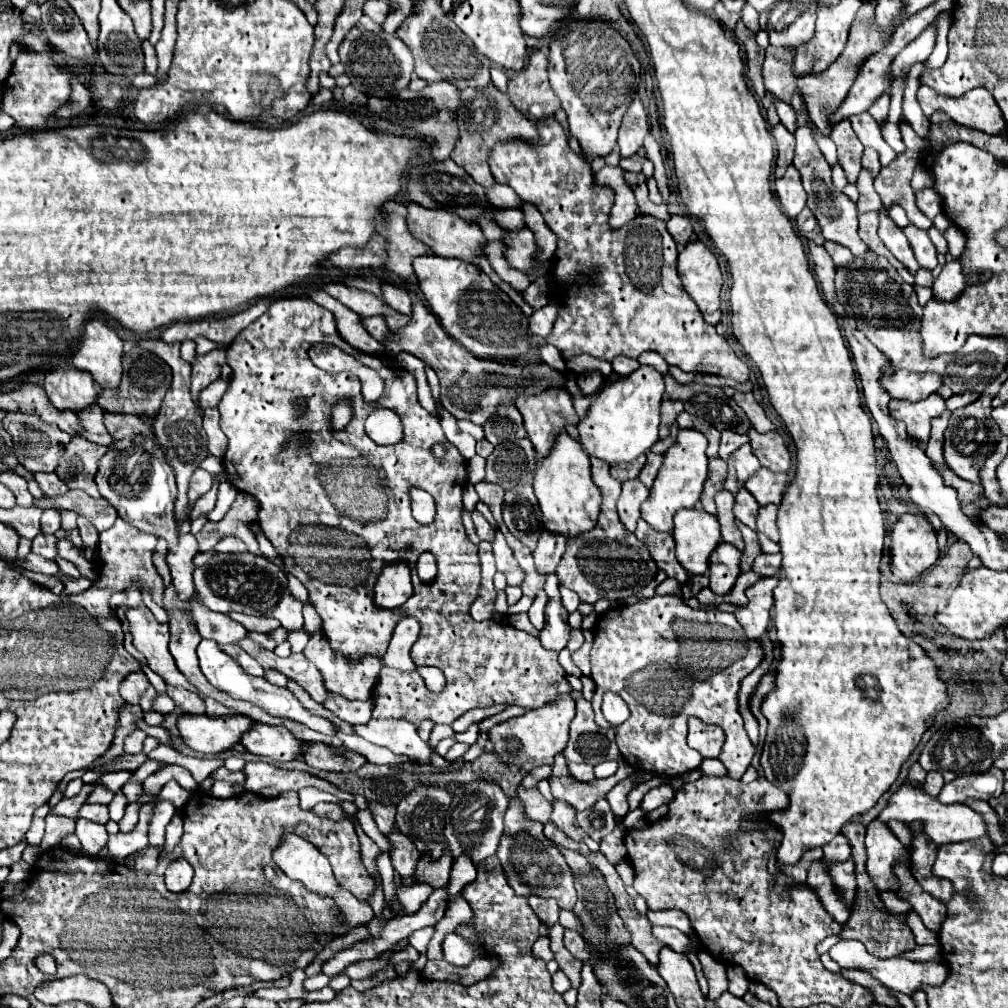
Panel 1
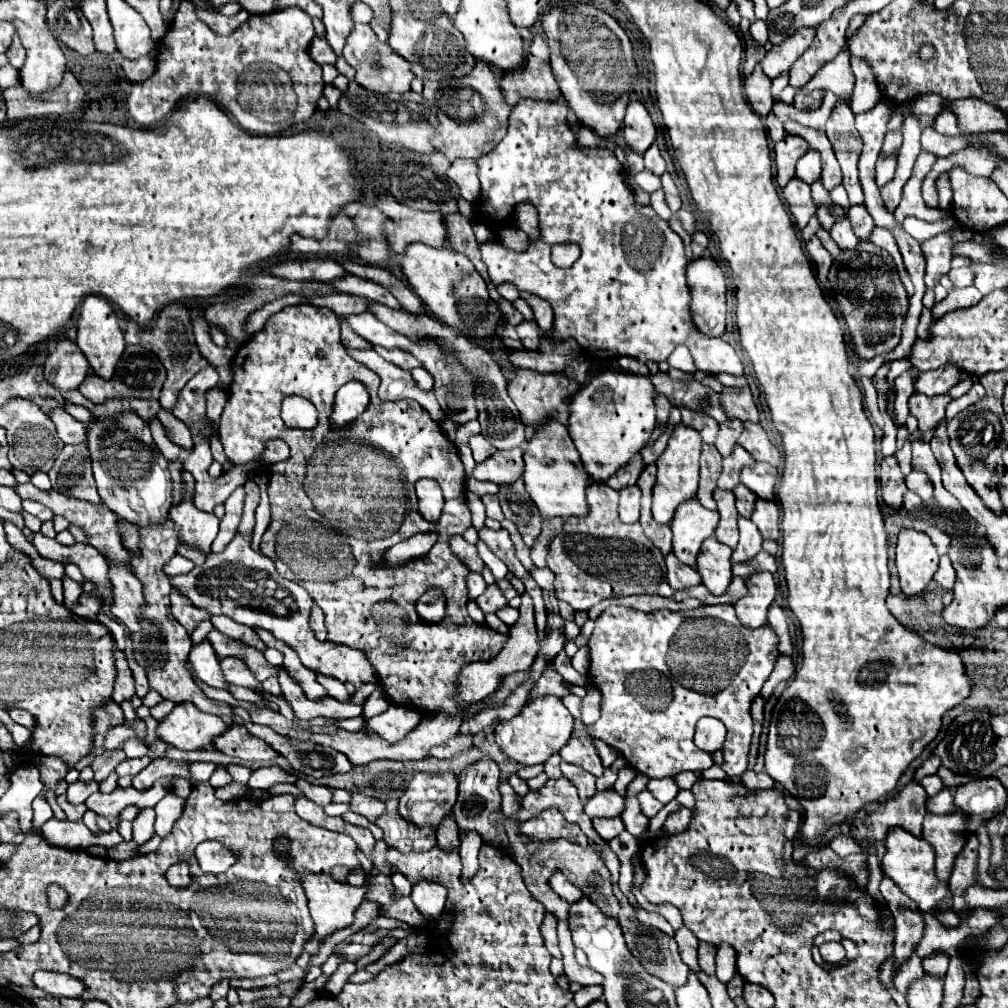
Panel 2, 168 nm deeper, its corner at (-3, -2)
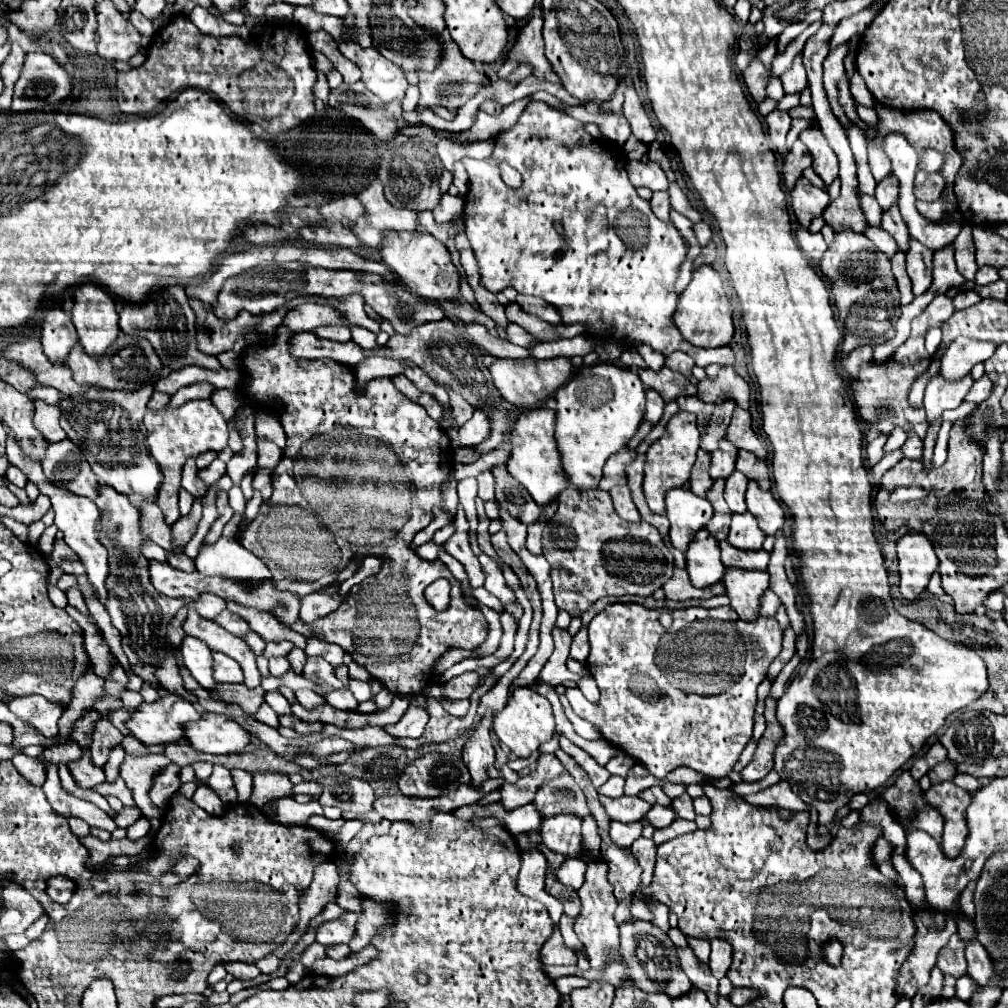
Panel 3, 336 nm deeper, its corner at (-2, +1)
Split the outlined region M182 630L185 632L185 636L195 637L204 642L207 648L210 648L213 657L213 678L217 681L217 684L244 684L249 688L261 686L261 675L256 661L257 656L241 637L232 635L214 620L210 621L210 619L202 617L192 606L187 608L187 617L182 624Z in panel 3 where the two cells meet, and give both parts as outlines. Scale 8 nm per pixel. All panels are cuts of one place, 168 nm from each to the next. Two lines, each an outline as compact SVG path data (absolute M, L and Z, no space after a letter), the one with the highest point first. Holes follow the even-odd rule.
M192 606L187 608L187 617L182 624L185 636L195 637L207 645L211 652L222 652L239 662L243 671L243 684L249 688L261 686L261 675L257 667L257 656L241 637L232 635L214 620L198 614Z
M212 652L213 678L217 684L243 684L243 671L239 662L222 652Z

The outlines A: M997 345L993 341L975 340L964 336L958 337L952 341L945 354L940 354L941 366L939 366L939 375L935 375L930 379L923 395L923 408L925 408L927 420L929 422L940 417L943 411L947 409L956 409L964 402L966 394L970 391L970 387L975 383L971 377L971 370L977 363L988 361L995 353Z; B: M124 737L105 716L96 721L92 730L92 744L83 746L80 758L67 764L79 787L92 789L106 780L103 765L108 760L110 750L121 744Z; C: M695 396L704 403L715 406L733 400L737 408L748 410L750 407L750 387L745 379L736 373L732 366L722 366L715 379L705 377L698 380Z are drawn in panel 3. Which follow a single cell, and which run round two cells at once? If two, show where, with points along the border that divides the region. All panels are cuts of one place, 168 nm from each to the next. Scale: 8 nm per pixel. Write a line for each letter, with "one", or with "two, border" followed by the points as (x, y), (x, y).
A: two, border (970, 374), (968, 373), (953, 380), (944, 379), (938, 375)
B: two, border (89, 746), (92, 762), (102, 767)
C: one

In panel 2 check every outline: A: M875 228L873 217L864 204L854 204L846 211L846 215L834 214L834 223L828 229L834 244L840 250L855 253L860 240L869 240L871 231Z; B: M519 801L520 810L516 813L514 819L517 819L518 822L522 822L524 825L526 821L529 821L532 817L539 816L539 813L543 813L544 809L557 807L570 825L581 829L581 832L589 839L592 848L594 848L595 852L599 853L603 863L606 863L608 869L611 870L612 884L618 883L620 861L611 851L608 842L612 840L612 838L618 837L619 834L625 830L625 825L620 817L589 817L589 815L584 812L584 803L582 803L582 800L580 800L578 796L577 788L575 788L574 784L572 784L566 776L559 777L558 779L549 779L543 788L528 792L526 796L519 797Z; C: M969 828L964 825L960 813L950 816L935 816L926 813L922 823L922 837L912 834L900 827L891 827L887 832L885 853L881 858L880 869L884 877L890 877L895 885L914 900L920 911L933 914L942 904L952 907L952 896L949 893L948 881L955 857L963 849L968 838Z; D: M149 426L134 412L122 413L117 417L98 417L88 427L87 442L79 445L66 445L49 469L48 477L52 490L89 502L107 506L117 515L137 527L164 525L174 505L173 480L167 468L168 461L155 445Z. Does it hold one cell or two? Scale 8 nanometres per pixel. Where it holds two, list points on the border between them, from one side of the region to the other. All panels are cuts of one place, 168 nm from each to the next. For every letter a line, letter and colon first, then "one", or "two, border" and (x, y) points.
A: two, border (846, 214), (854, 233), (860, 239)
B: two, border (592, 818), (592, 827), (607, 842)
C: two, border (922, 837), (932, 848), (934, 854), (934, 874), (938, 879), (947, 882)
D: two, border (86, 442), (87, 451), (90, 454), (93, 479), (102, 502)

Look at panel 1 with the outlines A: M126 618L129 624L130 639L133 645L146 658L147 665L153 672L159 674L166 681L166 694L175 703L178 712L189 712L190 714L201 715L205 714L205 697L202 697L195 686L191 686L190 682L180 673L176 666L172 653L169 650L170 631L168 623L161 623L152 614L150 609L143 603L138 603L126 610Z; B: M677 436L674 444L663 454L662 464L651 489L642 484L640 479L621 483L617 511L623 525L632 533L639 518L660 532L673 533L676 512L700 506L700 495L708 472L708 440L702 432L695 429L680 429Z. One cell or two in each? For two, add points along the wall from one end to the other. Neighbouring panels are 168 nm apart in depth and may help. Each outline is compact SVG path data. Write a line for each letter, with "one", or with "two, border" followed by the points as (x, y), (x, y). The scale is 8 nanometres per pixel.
A: two, border (167, 685), (182, 686), (197, 693)
B: two, border (649, 489), (648, 495), (640, 505), (641, 517)

